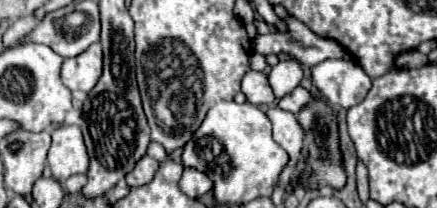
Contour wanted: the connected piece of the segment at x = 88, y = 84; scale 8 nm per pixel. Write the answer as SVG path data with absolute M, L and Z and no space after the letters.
M94 43L84 53L72 59L64 59L62 63L62 83L68 89L80 89L90 93L90 89L98 83L102 75L102 45Z

